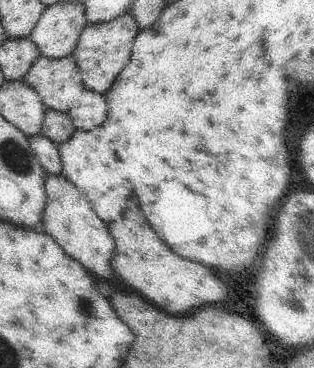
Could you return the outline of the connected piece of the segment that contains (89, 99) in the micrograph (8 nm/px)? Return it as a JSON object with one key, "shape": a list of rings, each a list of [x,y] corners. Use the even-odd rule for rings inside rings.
{"shape":[[[82,90],[79,104],[75,108],[67,110],[67,114],[76,129],[99,128],[107,118],[105,96],[93,92],[93,90]]]}

